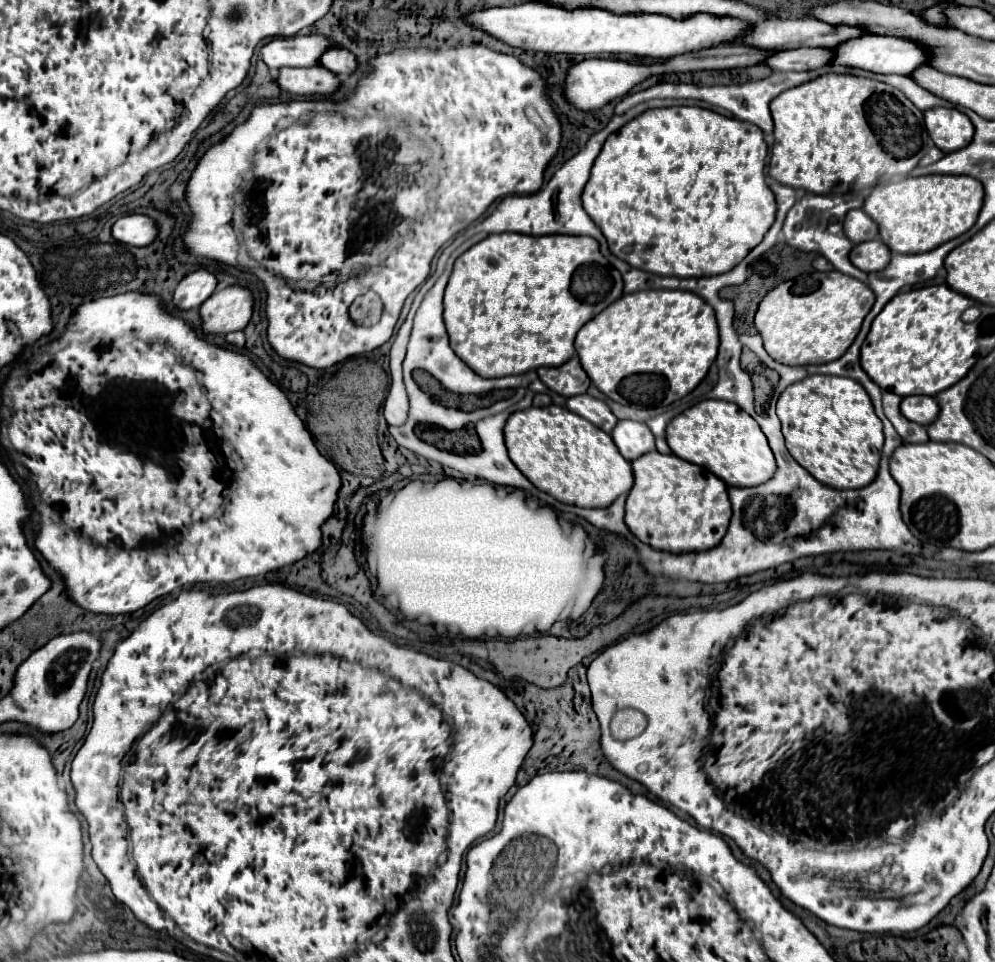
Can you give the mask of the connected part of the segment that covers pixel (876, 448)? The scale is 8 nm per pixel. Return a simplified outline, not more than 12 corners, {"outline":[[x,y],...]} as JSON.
{"outline":[[855,379],[781,393],[791,457],[823,485],[875,479],[883,425]]}

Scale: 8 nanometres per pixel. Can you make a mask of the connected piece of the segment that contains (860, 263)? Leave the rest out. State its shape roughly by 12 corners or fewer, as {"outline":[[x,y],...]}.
{"outline":[[881,239],[855,245],[849,257],[865,273],[883,271],[891,251]]}

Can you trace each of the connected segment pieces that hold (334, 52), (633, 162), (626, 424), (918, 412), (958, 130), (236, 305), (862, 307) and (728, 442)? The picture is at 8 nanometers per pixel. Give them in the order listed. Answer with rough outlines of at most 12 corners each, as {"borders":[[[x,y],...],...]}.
{"borders":[[[329,49],[321,65],[337,75],[355,73],[357,57],[347,49]],[[701,107],[605,141],[583,207],[613,255],[721,275],[773,225],[767,143]],[[619,421],[611,437],[627,461],[655,449],[651,429]],[[911,395],[901,413],[919,425],[931,425],[939,415],[935,397]],[[955,107],[925,111],[929,137],[943,153],[967,147],[971,119]],[[231,285],[201,305],[205,333],[245,329],[253,293]],[[839,271],[769,291],[755,313],[779,363],[849,349],[873,291]],[[707,399],[667,425],[677,457],[727,485],[777,469],[757,421]]]}

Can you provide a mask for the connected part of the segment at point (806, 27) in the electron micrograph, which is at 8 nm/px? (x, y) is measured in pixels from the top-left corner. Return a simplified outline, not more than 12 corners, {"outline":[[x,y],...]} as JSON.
{"outline":[[817,19],[757,23],[743,43],[759,49],[831,47],[867,33]]}

